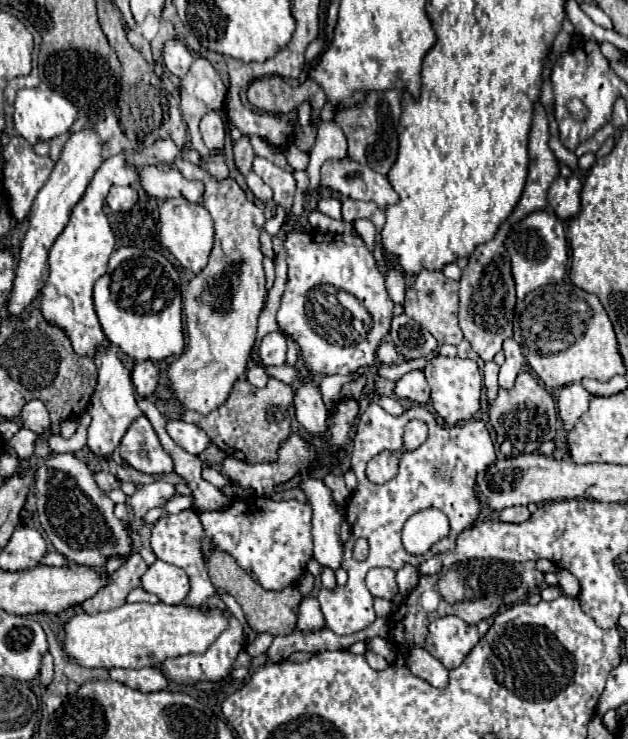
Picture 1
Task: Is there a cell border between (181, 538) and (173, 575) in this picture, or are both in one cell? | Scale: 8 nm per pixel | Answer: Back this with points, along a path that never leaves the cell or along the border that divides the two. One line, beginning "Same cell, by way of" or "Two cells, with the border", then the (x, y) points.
Two cells, with the border (158, 559), (184, 568), (187, 576), (189, 576), (190, 592), (183, 603)

